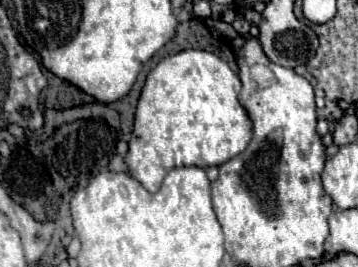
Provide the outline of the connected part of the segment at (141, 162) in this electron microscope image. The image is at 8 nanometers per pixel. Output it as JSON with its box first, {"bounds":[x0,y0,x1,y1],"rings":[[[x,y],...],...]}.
{"bounds":[125,50,251,192],"rings":[[[181,50],[163,58],[147,76],[135,110],[135,126],[125,156],[127,174],[143,184],[145,190],[157,192],[169,170],[181,166],[221,166],[245,150],[251,140],[251,120],[241,108],[237,96],[241,92],[239,76],[225,60],[207,50]]]}

